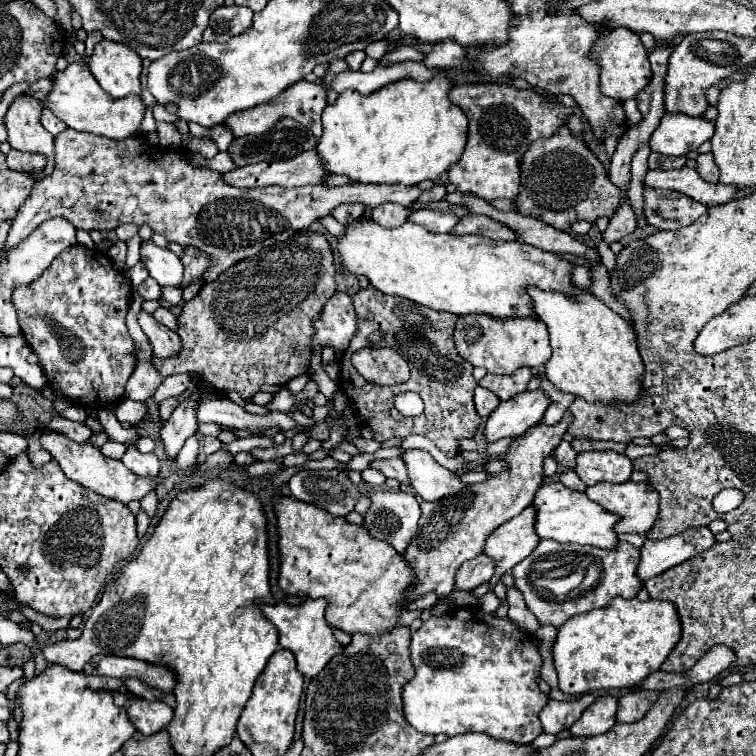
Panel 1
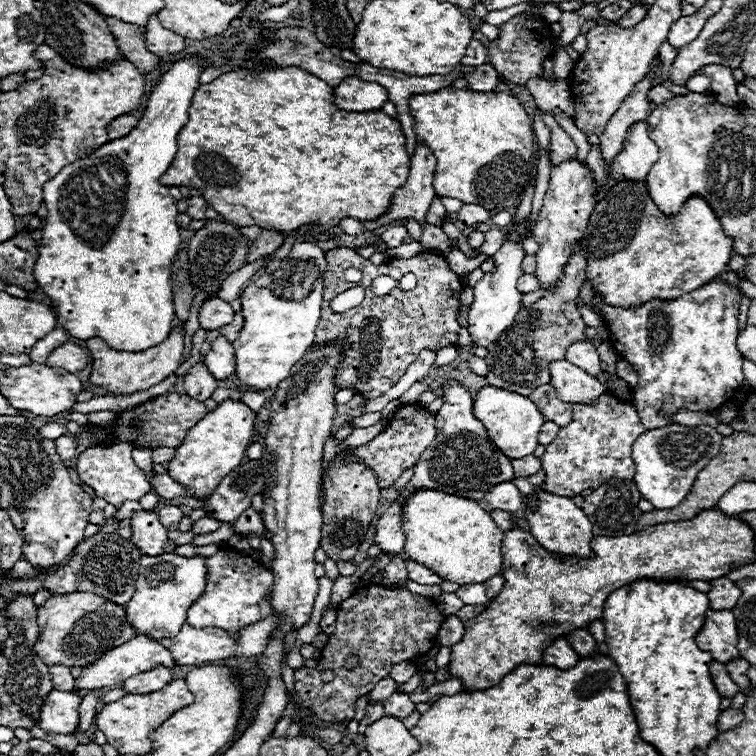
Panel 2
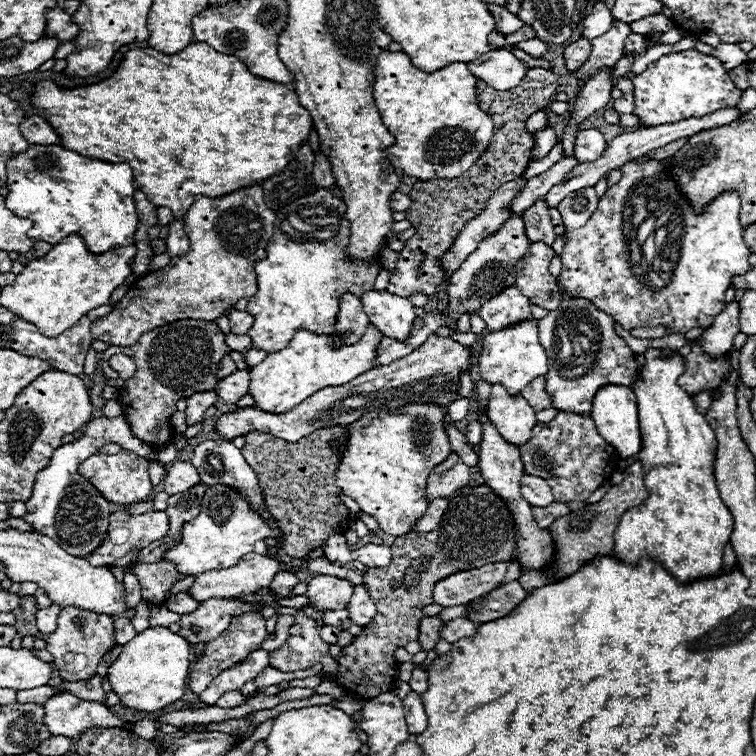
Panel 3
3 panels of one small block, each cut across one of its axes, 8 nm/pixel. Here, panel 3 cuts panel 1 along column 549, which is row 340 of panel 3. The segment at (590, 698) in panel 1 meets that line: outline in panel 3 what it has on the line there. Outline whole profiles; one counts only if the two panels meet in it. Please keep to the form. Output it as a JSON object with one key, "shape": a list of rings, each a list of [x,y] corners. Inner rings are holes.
{"shape":[[[730,302],[714,318],[714,324],[702,334],[702,348],[710,356],[722,356],[732,348],[734,336],[740,332],[738,330],[738,316],[740,316],[740,304]]]}

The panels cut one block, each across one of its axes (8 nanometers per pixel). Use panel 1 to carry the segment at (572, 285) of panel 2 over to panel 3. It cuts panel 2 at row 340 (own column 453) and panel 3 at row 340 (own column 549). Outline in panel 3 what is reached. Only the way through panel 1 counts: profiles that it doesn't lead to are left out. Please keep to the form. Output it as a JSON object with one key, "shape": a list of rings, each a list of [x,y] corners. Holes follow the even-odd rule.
{"shape":[[[428,336],[428,340],[418,346],[414,352],[406,354],[404,358],[390,362],[388,366],[380,366],[368,370],[366,374],[354,378],[354,382],[342,386],[330,386],[326,390],[318,390],[306,402],[300,402],[292,410],[284,414],[270,414],[262,412],[254,406],[240,408],[232,414],[222,414],[216,422],[216,432],[222,434],[224,440],[232,440],[236,436],[244,436],[252,430],[270,432],[282,440],[296,442],[318,428],[336,426],[336,424],[350,424],[360,420],[366,412],[372,410],[398,410],[410,402],[428,402],[448,406],[450,402],[458,400],[460,388],[460,372],[470,370],[472,360],[472,346],[462,346],[460,342],[444,336]]]}

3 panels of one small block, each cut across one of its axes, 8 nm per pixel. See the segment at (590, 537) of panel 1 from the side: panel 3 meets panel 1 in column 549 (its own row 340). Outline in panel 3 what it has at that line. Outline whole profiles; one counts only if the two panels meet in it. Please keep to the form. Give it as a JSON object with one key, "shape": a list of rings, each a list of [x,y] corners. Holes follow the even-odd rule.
{"shape":[[[530,320],[530,322],[522,322],[522,324],[516,324],[512,328],[504,328],[500,332],[490,332],[484,336],[482,340],[482,352],[480,352],[480,358],[478,358],[478,366],[480,366],[480,374],[482,374],[482,380],[488,382],[488,384],[498,384],[502,382],[502,386],[506,386],[508,394],[520,394],[524,386],[528,386],[534,378],[538,376],[544,376],[546,370],[548,370],[548,356],[538,340],[538,328],[536,328],[536,320]]]}

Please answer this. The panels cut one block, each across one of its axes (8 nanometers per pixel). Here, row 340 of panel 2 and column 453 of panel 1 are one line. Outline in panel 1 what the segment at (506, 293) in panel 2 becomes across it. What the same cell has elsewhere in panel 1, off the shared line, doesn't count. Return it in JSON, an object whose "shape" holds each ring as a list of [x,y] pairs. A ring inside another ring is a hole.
{"shape":[[[406,450],[402,452],[402,460],[406,464],[410,482],[422,500],[436,502],[466,488],[458,474],[442,468],[428,452]]]}

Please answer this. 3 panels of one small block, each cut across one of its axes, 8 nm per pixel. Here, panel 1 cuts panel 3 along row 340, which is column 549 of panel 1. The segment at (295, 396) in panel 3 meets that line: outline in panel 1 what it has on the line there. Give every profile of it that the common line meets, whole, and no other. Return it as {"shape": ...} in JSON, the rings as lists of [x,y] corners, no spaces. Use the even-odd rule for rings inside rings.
{"shape":[[[526,286],[528,296],[534,304],[534,314],[548,326],[550,332],[550,346],[552,356],[544,364],[544,374],[548,380],[562,392],[570,392],[574,396],[580,396],[588,402],[634,402],[642,394],[640,374],[644,372],[642,358],[636,348],[636,336],[628,320],[624,320],[620,314],[610,310],[602,300],[598,300],[588,290],[582,290],[578,286],[572,288],[572,296],[566,296],[556,290],[540,290],[536,286]]]}

